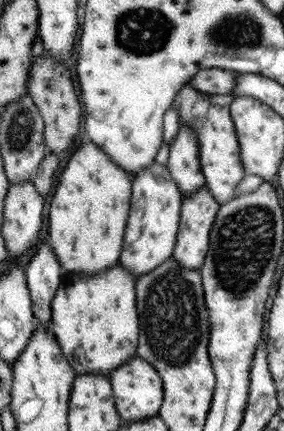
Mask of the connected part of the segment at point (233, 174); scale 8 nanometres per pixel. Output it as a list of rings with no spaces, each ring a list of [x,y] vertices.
[[[187,83],[179,91],[172,105],[172,108],[180,110],[181,125],[192,126],[199,137],[199,158],[206,176],[206,186],[220,205],[231,202],[235,197],[237,185],[246,174],[240,155],[238,132],[231,116],[230,103],[233,98],[231,94],[210,95],[194,88],[194,84]]]

